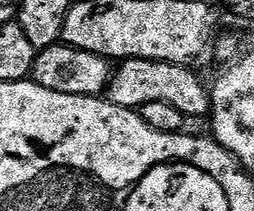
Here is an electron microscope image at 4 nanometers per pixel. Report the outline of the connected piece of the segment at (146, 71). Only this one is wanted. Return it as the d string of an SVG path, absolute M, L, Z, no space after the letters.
M126 59L120 67L111 72L106 88L106 97L114 105L139 109L154 101L162 101L166 105L174 105L178 113L189 120L200 119L209 114L210 91L191 70L191 66L182 63L167 63L166 61L150 61L149 59Z

